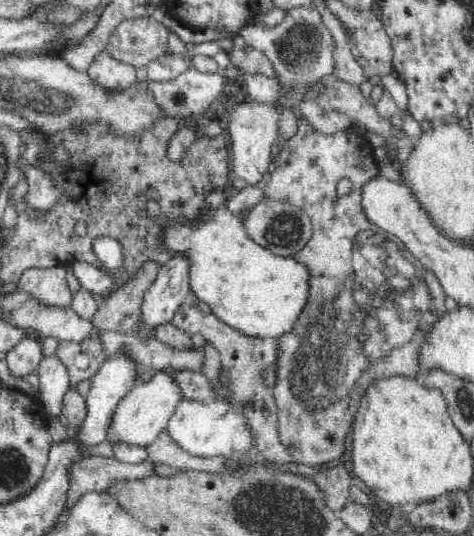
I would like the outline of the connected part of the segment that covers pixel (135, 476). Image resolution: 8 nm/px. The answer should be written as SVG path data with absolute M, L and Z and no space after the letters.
M86 457L71 466L71 483L65 509L70 510L76 501L90 491L110 488L112 482L134 482L156 475L155 464L149 458L138 463L122 463L112 458Z

